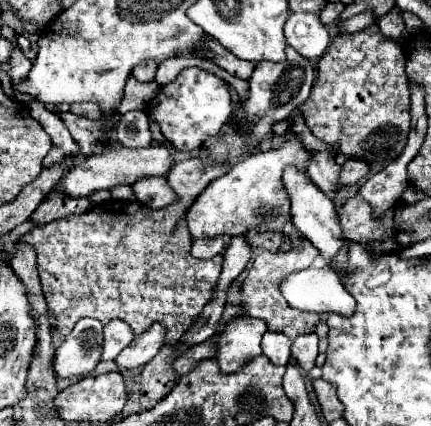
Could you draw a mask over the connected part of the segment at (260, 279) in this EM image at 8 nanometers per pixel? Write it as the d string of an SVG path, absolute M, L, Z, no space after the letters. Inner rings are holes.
M303 237L303 245L301 247L291 247L285 253L283 251L277 251L277 253L273 253L273 251L261 251L253 259L253 267L249 269L249 275L243 281L243 285L241 285L241 303L239 303L241 315L263 319L267 323L269 331L283 333L289 339L295 339L295 337L299 337L303 333L313 333L315 327L321 323L321 315L313 315L313 313L297 311L297 309L289 307L289 303L281 295L281 281L287 275L291 275L293 271L311 267L317 257L319 257L317 247L313 247L313 243L309 243L309 239L305 239L305 237Z

